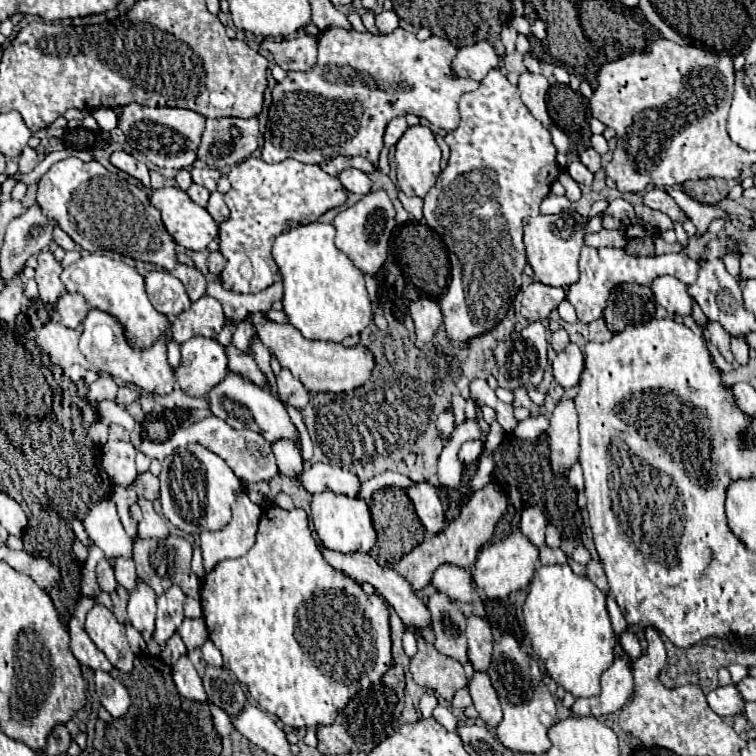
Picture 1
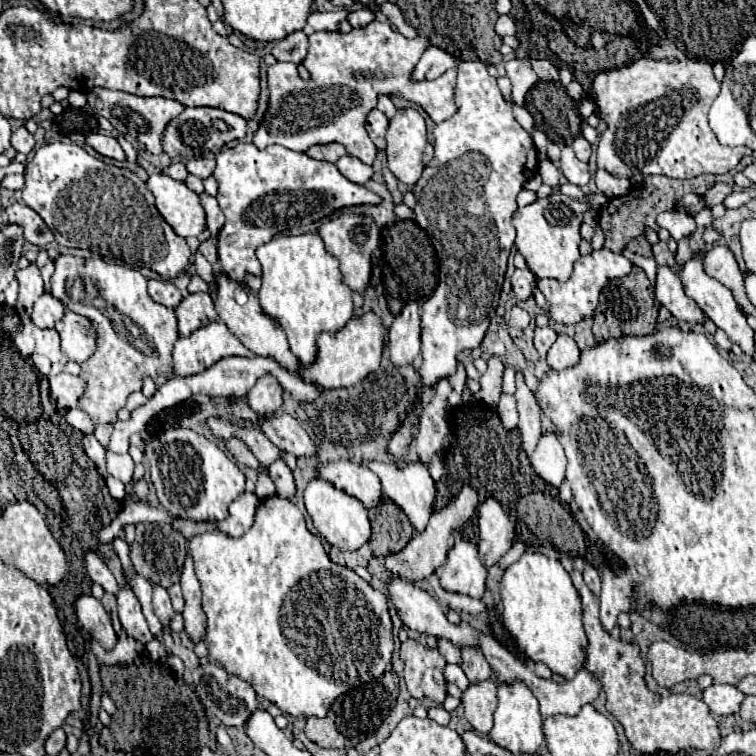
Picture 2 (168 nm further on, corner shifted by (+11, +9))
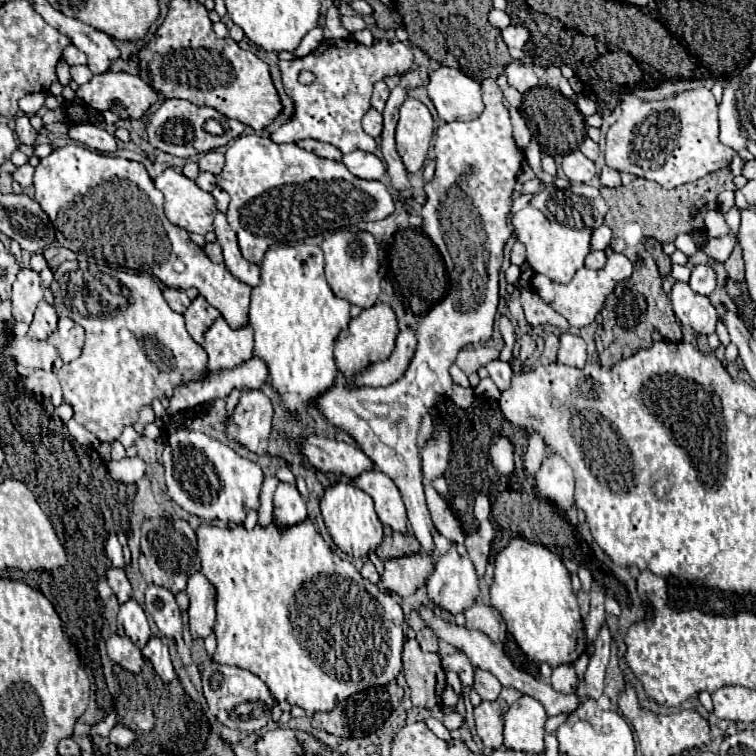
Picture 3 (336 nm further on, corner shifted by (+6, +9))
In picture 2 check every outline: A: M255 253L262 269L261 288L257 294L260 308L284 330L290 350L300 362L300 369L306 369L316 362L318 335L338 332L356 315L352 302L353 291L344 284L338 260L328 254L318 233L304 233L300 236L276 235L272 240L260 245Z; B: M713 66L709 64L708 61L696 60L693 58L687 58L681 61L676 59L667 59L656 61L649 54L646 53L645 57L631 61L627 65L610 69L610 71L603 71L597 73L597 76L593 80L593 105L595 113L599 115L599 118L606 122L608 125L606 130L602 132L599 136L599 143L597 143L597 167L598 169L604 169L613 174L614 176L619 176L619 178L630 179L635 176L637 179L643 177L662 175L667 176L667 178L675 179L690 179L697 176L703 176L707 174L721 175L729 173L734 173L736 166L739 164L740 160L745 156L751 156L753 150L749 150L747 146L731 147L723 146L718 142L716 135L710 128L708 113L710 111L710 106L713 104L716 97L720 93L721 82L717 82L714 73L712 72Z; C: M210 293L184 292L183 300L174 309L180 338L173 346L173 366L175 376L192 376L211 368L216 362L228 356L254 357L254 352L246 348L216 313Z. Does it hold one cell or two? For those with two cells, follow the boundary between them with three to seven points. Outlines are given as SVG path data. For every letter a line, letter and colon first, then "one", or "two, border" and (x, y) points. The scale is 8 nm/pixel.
A: one
B: one
C: two, border (218, 319), (198, 327), (187, 336), (181, 335)

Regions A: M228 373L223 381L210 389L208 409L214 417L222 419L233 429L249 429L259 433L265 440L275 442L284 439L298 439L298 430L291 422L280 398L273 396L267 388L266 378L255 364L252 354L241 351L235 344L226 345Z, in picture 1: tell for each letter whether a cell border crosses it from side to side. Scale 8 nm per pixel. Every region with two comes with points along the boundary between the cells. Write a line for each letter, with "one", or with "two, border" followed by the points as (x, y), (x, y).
A: two, border (228, 370), (240, 372), (253, 383), (263, 388)

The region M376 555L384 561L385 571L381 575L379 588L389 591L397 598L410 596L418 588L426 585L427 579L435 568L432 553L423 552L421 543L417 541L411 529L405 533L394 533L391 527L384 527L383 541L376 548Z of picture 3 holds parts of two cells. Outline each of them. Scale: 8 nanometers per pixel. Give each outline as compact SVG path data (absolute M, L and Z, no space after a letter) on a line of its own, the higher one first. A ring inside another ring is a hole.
M384 527L383 541L376 548L376 555L383 561L400 556L408 556L422 551L421 543L417 541L411 529L405 533L394 533L391 527Z
M423 551L384 561L385 571L378 586L397 598L410 596L426 585L427 579L434 571L434 561L432 553Z

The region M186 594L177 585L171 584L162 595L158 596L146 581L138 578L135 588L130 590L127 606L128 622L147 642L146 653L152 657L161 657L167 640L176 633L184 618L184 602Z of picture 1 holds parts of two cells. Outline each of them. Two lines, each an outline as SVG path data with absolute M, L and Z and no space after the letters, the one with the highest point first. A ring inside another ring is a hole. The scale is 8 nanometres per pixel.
M138 578L135 588L130 590L127 606L128 622L146 642L151 640L156 627L156 600L155 591L146 581Z
M171 584L156 600L156 627L151 640L147 642L146 653L161 657L167 640L176 633L184 618L186 594L177 585Z

